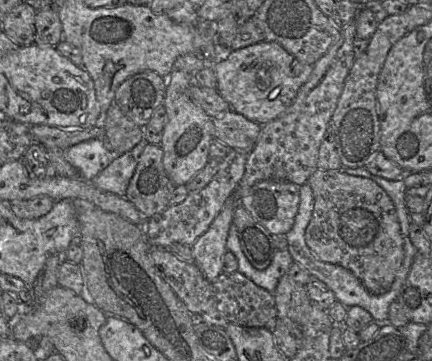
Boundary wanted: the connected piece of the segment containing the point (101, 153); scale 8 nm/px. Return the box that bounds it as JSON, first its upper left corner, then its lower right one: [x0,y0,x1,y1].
[66,139,116,181]

